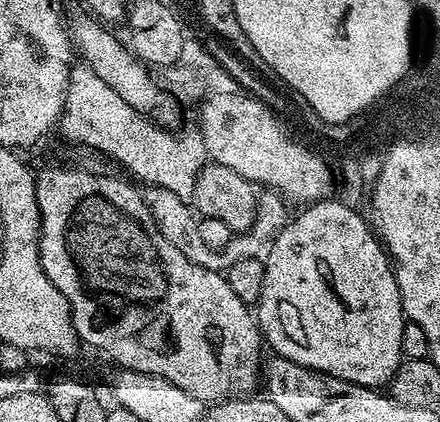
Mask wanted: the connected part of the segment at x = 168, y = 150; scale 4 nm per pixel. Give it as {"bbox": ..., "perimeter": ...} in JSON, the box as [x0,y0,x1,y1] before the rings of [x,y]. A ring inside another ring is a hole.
{"bbox":[58,64,209,199],"perimeter":[[[73,64],[72,73],[68,77],[68,94],[64,100],[64,110],[58,122],[58,133],[76,145],[85,145],[88,149],[97,149],[98,152],[105,153],[110,160],[117,161],[124,169],[129,169],[137,182],[145,181],[143,183],[145,186],[174,191],[177,199],[191,199],[194,195],[194,183],[202,167],[209,160],[208,152],[199,131],[172,132],[176,131],[161,127],[145,114],[130,107],[130,103],[126,103],[126,99],[122,99],[118,91],[114,91],[106,82],[98,79],[98,75],[94,75],[94,71],[87,65]]]}

